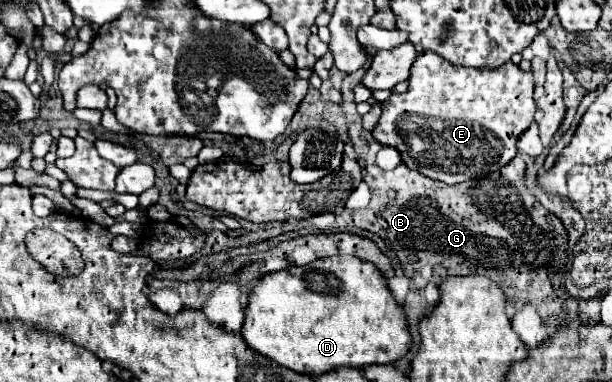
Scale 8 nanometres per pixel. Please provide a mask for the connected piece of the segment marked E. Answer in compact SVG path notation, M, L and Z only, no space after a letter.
M419 52L407 82L407 92L391 92L391 96L383 102L383 114L371 132L373 140L381 146L393 146L399 150L403 162L411 170L445 184L459 184L503 168L517 154L517 138L533 122L533 74L521 70L511 60L495 70L475 70L455 66L431 52Z

